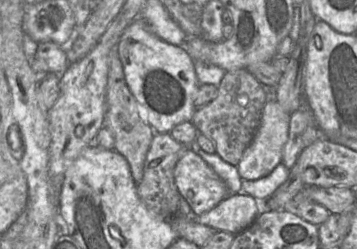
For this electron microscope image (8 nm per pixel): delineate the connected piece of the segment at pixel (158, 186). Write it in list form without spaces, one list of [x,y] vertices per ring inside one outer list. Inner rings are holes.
[[[155,133],[144,163],[142,180],[136,184],[137,194],[151,215],[160,220],[170,220],[179,214],[180,193],[175,183],[174,169],[177,162],[189,149],[175,140],[170,133]]]

